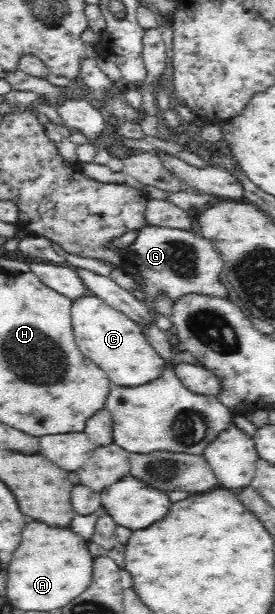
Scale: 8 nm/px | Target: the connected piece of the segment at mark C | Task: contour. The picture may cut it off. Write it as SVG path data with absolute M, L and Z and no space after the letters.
M84 295L74 300L72 322L78 350L84 354L84 358L92 360L100 370L104 370L112 384L122 388L136 388L162 376L164 362L150 346L142 328L100 297Z

